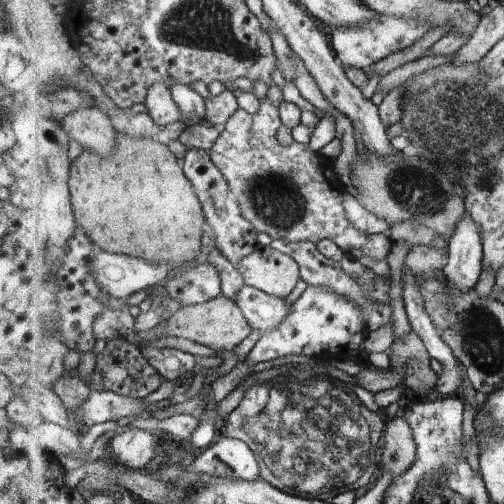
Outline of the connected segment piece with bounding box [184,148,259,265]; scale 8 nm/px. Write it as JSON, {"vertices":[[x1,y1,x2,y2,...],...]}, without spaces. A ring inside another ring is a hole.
{"vertices":[[190,148,186,151,184,162,184,172,194,186,204,208,207,227,215,232,215,242,217,242,219,250,223,252,224,256,227,256,233,265,237,265,241,258,245,258,245,256,249,256,259,249,257,246,257,236,259,236,257,229,250,220,245,219,245,216,241,214,240,204,231,194,223,172,213,163,209,151]]}

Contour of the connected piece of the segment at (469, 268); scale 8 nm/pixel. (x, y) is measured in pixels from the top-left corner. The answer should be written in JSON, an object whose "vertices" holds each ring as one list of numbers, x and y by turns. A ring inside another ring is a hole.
{"vertices":[[469,211,455,226,455,233,448,243,448,251,450,252,450,257,443,270,445,276,447,276,447,280,451,282,451,286,455,286,455,288,459,288,460,290,475,288,477,282,479,282,479,278,481,278,485,252,481,226,473,220,473,216,469,215]]}

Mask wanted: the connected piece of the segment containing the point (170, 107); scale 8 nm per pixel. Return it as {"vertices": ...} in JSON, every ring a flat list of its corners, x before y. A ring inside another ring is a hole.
{"vertices":[[165,82,156,83,150,89,144,106,156,124,171,125,173,122,183,121,183,114]]}

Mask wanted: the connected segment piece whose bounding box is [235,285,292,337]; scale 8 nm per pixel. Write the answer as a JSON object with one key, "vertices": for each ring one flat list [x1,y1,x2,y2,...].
{"vertices":[[253,286,239,288,235,302,243,310,245,317,250,321,253,329,259,331,260,337,271,334,275,328,279,328,289,316,292,305,285,306,285,298,271,296]]}

